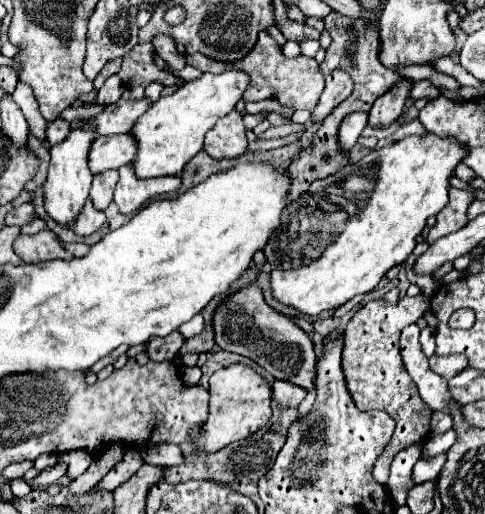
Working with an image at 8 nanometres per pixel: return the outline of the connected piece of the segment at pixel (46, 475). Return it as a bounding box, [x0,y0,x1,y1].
[30,462,66,486]

